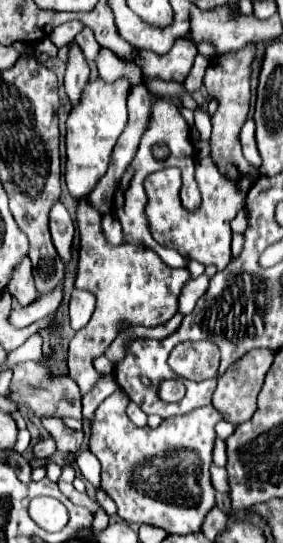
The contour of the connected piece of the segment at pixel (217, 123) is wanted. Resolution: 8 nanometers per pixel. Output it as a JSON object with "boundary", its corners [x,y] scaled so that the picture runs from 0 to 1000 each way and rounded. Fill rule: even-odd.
{"boundary":[[[873,79],[866,87],[852,87],[845,94],[816,94],[795,101],[760,105],[724,134],[724,160],[739,164],[739,179],[767,182],[774,197],[767,208],[746,215],[746,289],[767,300],[774,315],[788,322],[809,322],[809,330],[841,331],[852,326],[869,326],[887,319],[915,319],[912,311],[894,308],[873,295],[866,295],[845,265],[845,245],[852,234],[876,215],[883,201],[883,140],[887,122],[901,112],[901,94],[908,83],[901,79]]]}

